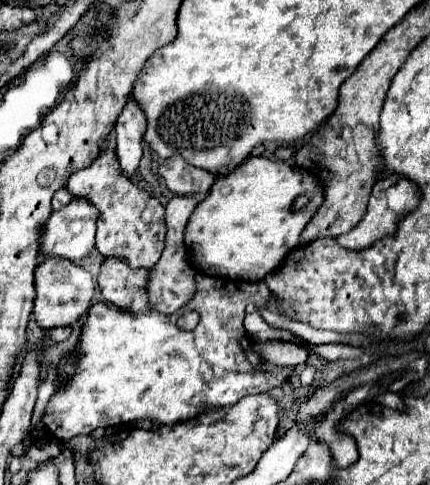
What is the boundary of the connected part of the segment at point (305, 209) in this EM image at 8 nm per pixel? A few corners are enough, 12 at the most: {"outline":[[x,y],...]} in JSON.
{"outline":[[247,157],[193,211],[201,273],[261,281],[325,199],[313,173]]}

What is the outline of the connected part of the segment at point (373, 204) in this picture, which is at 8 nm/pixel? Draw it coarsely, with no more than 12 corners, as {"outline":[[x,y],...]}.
{"outline":[[399,175],[373,187],[369,209],[349,233],[335,237],[341,247],[361,251],[397,233],[403,215],[391,211],[385,189]]}

